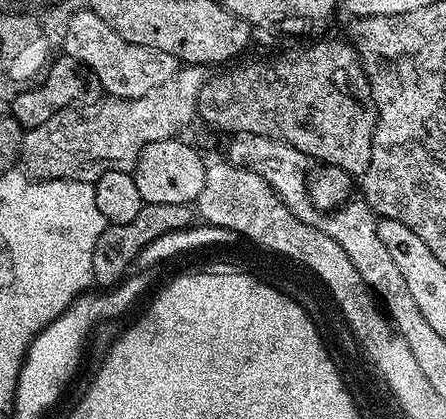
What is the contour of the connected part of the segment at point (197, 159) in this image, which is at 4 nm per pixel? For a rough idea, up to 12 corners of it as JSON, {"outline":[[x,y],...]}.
{"outline":[[181,137],[157,140],[133,168],[145,204],[197,203],[207,159]]}

